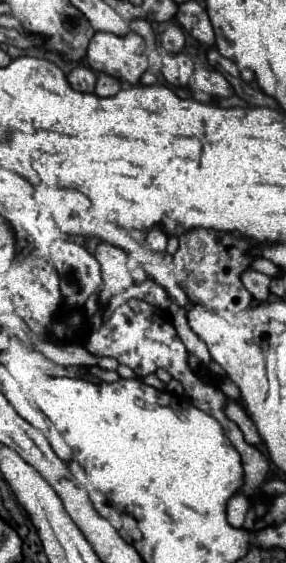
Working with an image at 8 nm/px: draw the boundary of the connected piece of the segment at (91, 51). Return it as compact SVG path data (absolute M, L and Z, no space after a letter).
M96 31L88 45L88 61L94 71L114 75L134 85L148 69L146 45L136 31L128 31L122 37Z

